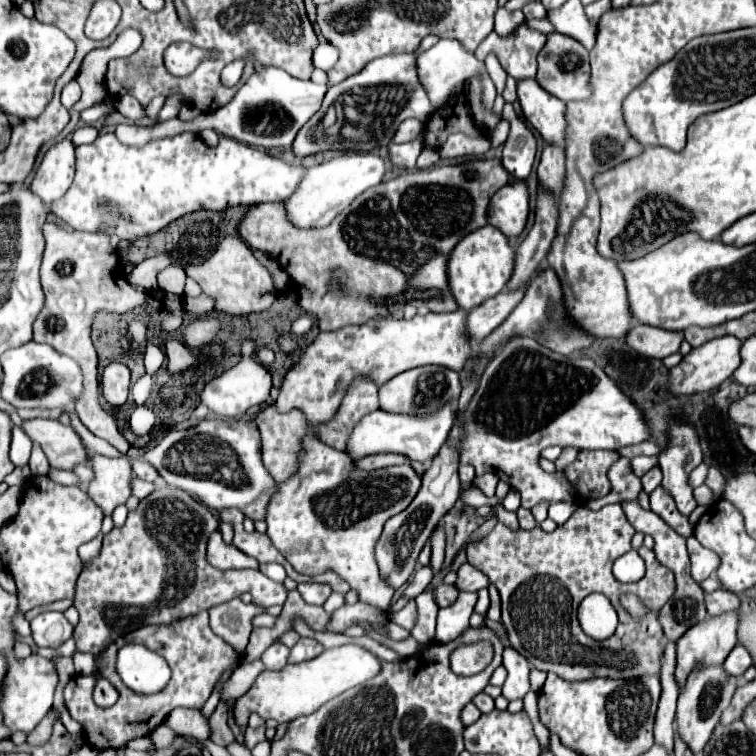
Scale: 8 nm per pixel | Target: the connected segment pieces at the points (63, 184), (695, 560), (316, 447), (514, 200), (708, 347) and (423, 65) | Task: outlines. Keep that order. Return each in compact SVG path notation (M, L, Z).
M65 138L53 144L43 154L43 160L33 176L31 190L41 196L45 206L49 206L53 200L61 198L67 192L73 180L73 172L75 172L75 152L73 150L75 148L71 140Z
M693 536L687 538L687 550L689 550L689 558L691 558L691 576L697 582L703 582L705 578L709 578L717 570L717 564L721 564L719 556L715 552L703 548Z
M307 432L307 436L301 438L299 470L289 476L289 480L277 484L277 492L267 504L267 534L271 542L277 544L277 550L281 550L281 554L299 574L315 576L323 574L325 570L333 570L341 578L345 578L351 588L359 592L359 600L387 610L391 606L395 588L391 588L379 576L379 568L375 562L375 544L383 532L385 522L413 502L415 494L419 492L419 486L419 476L409 464L389 466L371 472L355 470L355 462L349 460L347 454L323 444L315 432Z
M525 182L507 184L491 198L489 224L493 228L499 228L507 238L519 236L523 232L527 216L529 216L529 192Z
M723 336L723 338L709 340L699 348L693 348L675 368L669 370L669 382L667 382L669 392L673 396L683 396L683 394L689 396L689 394L717 388L721 382L731 378L731 372L735 372L735 368L741 364L739 346L741 346L741 340L737 340L735 336Z
M439 40L431 50L423 52L417 58L417 76L419 76L421 86L425 88L425 92L429 96L429 102L435 108L449 96L449 92L453 90L453 82L465 82L465 80L475 78L475 76L481 80L481 86L483 86L483 104L485 104L485 108L493 106L495 84L491 82L491 78L485 70L485 64L479 62L471 52L467 52L457 40Z

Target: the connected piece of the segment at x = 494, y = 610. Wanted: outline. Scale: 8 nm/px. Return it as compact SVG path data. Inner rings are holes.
M493 584L488 586L488 592L490 596L490 607L487 611L487 618L498 622L501 620L501 600L499 592Z

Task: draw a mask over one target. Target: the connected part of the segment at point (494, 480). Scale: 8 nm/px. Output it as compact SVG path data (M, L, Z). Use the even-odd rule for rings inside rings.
M493 472L483 474L479 478L475 478L473 483L478 487L487 497L493 497L495 495L496 486L499 482L499 478Z

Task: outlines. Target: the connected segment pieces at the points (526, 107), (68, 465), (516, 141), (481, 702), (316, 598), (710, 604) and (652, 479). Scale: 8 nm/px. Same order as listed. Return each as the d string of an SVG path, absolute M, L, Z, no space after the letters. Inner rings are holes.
M519 80L517 98L525 118L549 144L565 146L565 102L545 92L537 80Z
M35 418L35 420L27 420L23 422L23 430L25 434L37 442L41 446L41 450L45 452L49 464L53 468L61 468L61 470L73 470L73 466L77 462L81 464L87 464L87 452L79 440L79 436L75 434L75 430L71 426L63 426L61 422L57 420L41 420L41 418Z
M505 104L503 118L509 120L509 136L503 146L503 166L511 176L525 180L529 176L533 160L535 160L535 142L537 140L531 134L531 130L517 118L511 104Z
M481 692L481 694L477 694L473 700L471 700L483 714L487 714L487 712L491 712L493 708L495 708L495 702L493 702L493 698L491 696L487 696L485 692Z
M315 582L299 584L297 590L301 592L301 596L303 596L303 600L307 604L317 604L317 606L323 606L325 600L329 598L329 594L333 592L329 584L315 584Z
M717 590L707 594L707 612L709 616L719 616L721 612L735 612L741 606L741 600L737 594L729 590Z
M655 466L655 468L651 468L643 478L641 478L641 484L643 484L643 490L649 494L649 492L653 492L659 484L661 484L661 468L659 466Z

